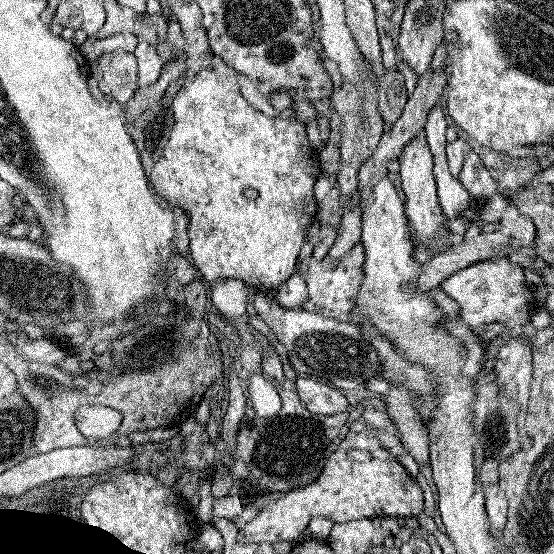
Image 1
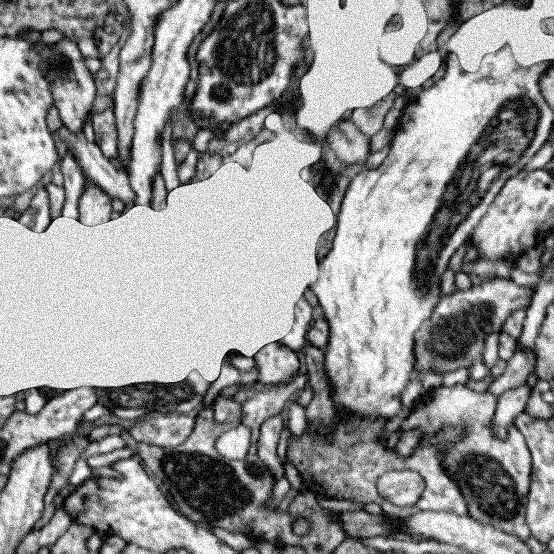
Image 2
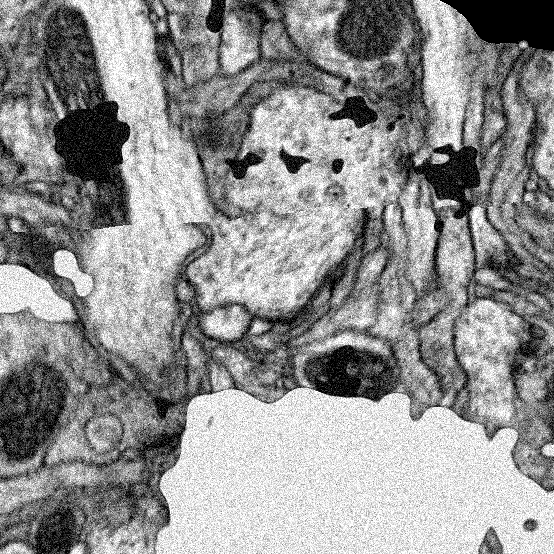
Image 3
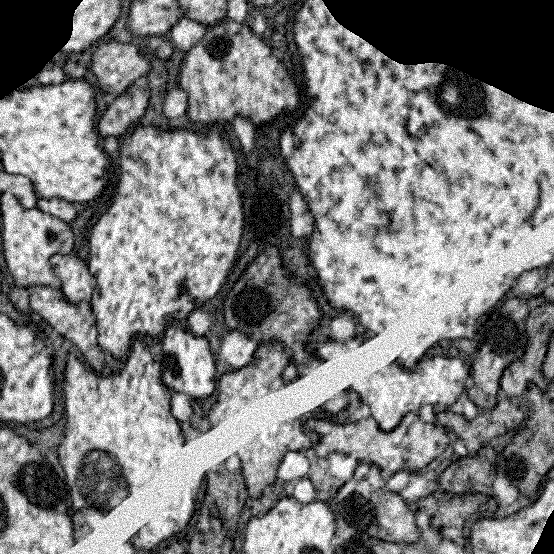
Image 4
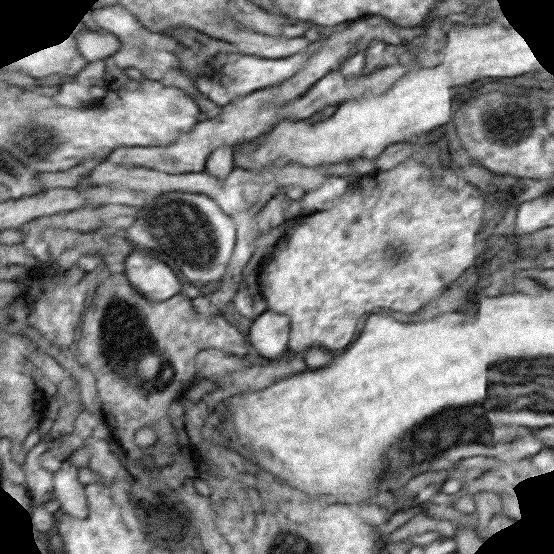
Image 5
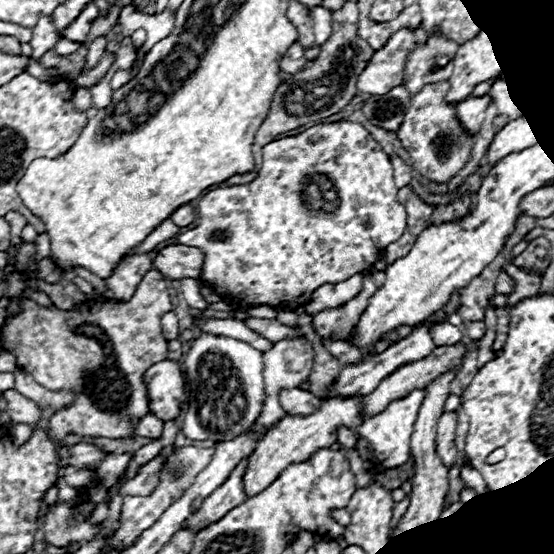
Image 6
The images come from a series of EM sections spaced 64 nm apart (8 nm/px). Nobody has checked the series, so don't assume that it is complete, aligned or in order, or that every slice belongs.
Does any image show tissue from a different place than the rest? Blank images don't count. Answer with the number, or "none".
4

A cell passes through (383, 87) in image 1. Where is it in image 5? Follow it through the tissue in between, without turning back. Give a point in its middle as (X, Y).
(374, 54)

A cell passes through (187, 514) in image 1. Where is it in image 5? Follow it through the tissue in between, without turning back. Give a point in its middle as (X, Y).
(109, 543)

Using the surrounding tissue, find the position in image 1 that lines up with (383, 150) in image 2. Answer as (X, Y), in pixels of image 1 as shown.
(97, 93)

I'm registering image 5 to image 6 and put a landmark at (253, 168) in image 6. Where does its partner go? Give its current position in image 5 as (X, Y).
(385, 316)

